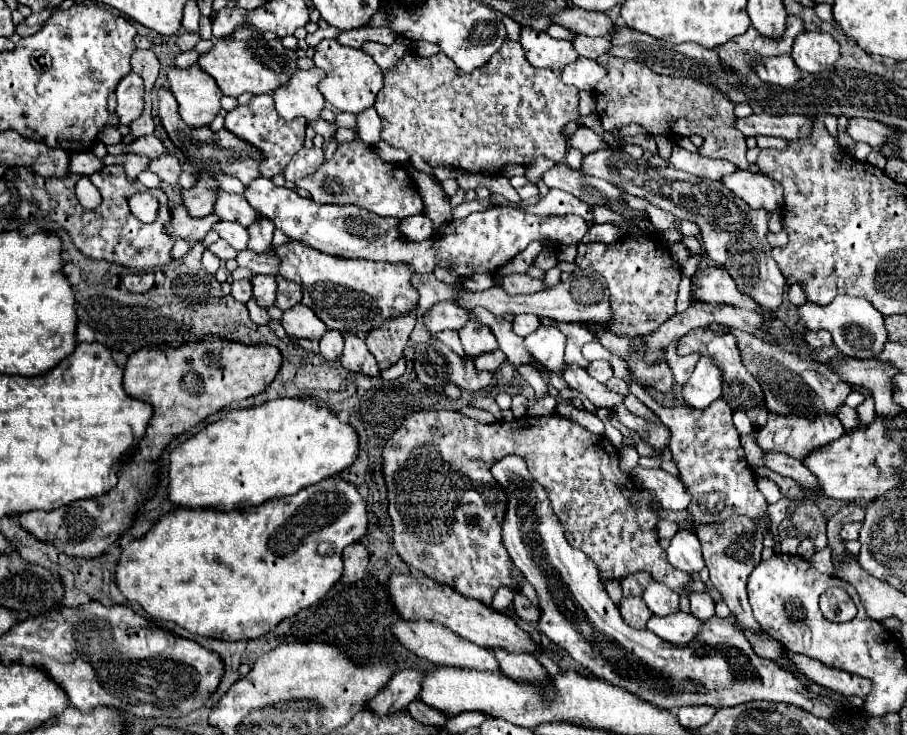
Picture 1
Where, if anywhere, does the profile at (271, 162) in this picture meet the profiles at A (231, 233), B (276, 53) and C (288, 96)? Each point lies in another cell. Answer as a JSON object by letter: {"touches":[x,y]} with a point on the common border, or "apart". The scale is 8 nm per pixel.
{"A":"apart","B":{"touches":[261,93]},"C":{"touches":[280,115]}}

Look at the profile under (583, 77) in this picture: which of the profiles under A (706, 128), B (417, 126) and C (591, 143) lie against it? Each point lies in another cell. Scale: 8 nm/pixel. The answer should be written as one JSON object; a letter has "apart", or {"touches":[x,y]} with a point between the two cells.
{"A":{"touches":[604,68]},"B":{"touches":[566,83]},"C":"apart"}

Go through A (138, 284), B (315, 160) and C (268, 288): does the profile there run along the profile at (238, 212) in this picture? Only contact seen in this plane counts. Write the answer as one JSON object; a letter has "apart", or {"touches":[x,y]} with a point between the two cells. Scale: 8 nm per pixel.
{"A":"apart","B":"apart","C":"apart"}

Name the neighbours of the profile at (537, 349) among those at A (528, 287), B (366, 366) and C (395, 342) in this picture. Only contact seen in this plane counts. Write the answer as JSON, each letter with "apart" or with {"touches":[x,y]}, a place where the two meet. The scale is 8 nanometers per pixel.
{"A":"apart","B":"apart","C":"apart"}

